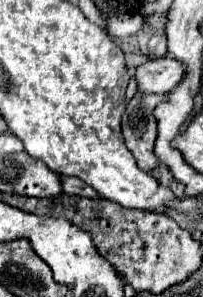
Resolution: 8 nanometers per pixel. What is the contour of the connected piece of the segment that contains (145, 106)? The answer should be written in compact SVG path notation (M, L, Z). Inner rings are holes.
M137 94L129 100L123 114L123 136L131 154L137 158L141 170L149 172L157 166L157 156L153 152L157 138L157 120L153 108L165 102L167 94Z

